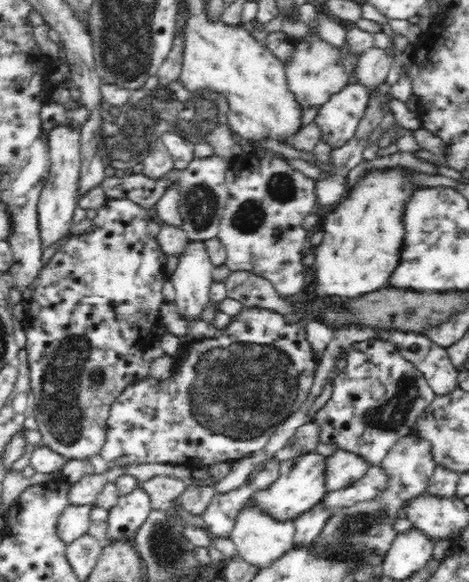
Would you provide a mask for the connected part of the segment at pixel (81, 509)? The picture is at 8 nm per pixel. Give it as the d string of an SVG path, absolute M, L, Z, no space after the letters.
M69 503L66 505L58 521L58 532L64 541L69 544L79 535L88 533L91 523L91 510L94 503Z

